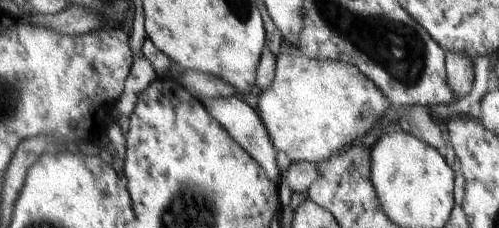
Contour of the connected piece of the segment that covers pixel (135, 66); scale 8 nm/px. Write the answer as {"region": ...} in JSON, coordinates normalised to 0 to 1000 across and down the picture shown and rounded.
{"region":[[[287,237],[269,250],[257,338],[251,355],[248,421],[226,452],[226,474],[244,474],[246,482],[246,566],[255,566],[257,518],[269,496],[277,421],[289,399],[301,364],[315,342],[313,311],[305,276],[289,250]]]}

